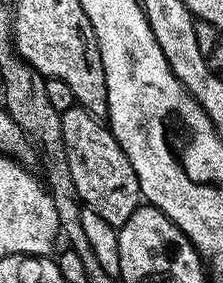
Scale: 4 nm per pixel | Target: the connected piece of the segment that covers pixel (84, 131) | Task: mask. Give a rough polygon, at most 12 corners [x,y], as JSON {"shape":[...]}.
{"shape":[[60,116],[83,206],[117,229],[142,206],[134,165],[107,122]]}

